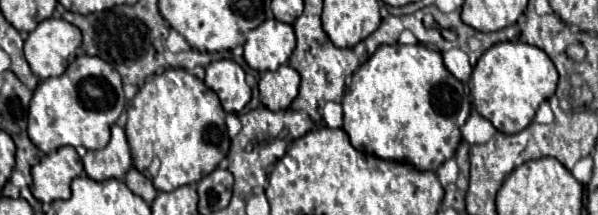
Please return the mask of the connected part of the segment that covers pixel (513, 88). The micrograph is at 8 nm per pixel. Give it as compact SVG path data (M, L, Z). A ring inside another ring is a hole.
M498 43L492 45L476 63L468 87L472 104L482 117L488 117L492 125L502 133L520 133L526 129L540 103L550 99L558 85L558 71L550 57L528 43Z

